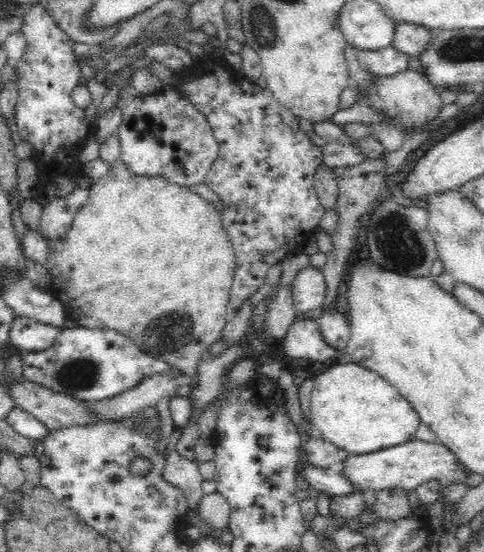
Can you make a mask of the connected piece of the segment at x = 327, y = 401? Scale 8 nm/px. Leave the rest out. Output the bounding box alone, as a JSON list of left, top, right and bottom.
[311,364,421,454]

